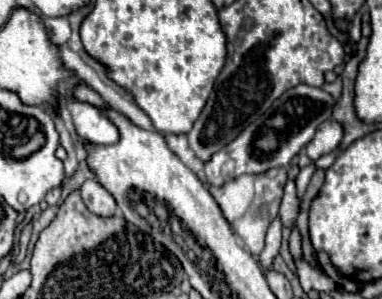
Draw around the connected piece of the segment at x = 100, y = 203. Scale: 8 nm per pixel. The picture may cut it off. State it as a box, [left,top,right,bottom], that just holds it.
[79,180,115,216]

